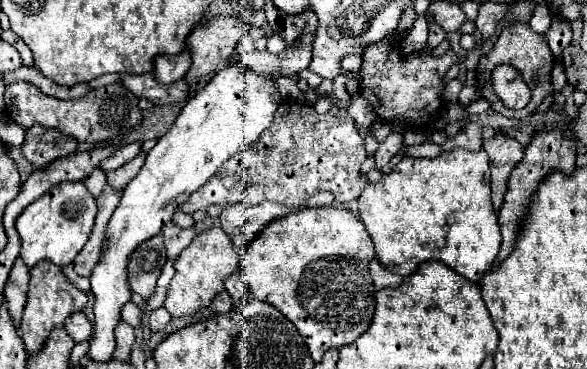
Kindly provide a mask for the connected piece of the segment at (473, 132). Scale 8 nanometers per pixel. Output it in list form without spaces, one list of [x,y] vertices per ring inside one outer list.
[[[469,122],[455,138],[449,138],[451,142],[445,142],[441,148],[443,150],[453,150],[453,148],[467,148],[467,150],[479,150],[483,140],[481,140],[481,124],[479,122]]]

